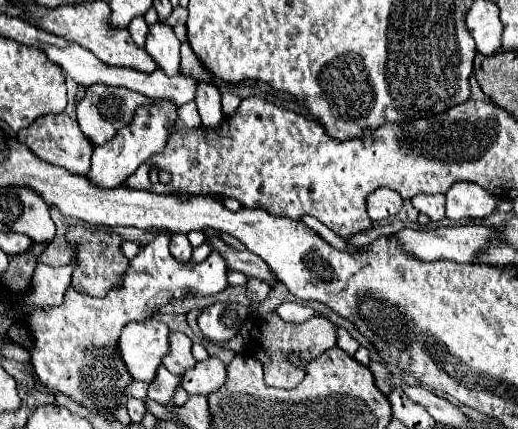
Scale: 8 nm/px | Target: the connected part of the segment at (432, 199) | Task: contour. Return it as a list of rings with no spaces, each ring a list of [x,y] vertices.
[[[417,195],[411,199],[419,213],[431,217],[431,221],[441,221],[445,217],[445,195]]]

